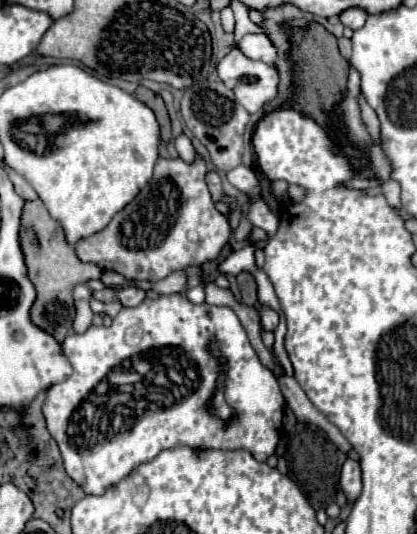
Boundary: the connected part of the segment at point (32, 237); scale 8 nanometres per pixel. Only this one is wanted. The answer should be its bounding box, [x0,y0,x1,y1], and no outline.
[20,198,102,342]

